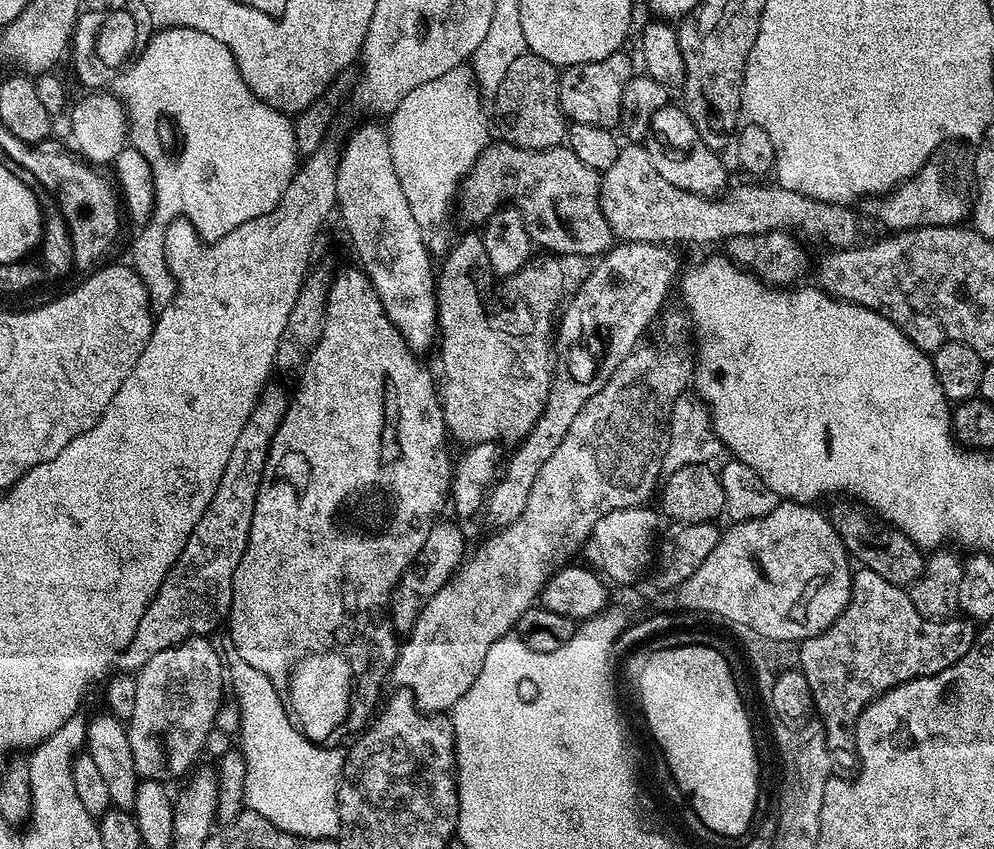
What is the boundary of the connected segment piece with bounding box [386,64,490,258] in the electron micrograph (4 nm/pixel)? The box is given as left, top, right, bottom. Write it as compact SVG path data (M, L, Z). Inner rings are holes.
M468 64L454 66L442 78L415 87L389 117L386 131L391 142L391 157L410 214L424 234L424 242L433 257L447 253L450 239L444 233L448 215L453 215L460 183L488 147L490 137L484 125L484 104L475 74Z

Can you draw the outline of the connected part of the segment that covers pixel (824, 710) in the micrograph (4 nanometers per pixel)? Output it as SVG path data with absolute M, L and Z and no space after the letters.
M857 567L852 574L852 589L848 604L842 614L822 634L803 641L799 645L801 673L808 683L815 715L824 725L826 746L837 773L852 774L857 771L856 723L862 710L878 699L883 692L897 688L923 676L933 676L958 662L970 650L976 640L977 625L967 618L951 620L927 620L914 610L914 602L908 597L908 588L886 582L874 570Z

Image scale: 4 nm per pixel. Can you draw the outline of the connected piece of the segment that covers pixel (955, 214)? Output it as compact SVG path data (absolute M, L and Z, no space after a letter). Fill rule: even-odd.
M960 142L942 144L912 179L875 201L876 216L888 230L898 233L910 228L951 228L969 215L973 157L964 148L967 147Z

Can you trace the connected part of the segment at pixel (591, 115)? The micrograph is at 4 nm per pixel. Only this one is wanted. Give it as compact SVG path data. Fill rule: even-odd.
M621 50L598 62L567 65L560 72L560 105L571 123L615 129L620 122L624 91L633 83L632 60Z

